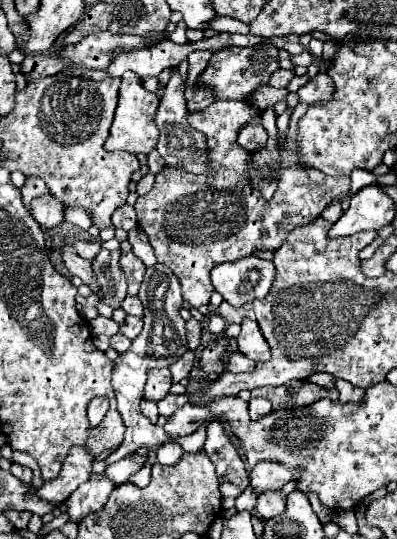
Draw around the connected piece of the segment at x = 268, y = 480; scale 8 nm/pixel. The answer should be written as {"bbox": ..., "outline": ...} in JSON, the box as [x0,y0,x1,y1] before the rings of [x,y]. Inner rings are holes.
{"bbox":[250,461,292,493],"outline":[[[264,461],[264,463],[256,465],[250,473],[250,485],[252,485],[252,489],[256,489],[260,493],[276,491],[288,481],[292,481],[292,473],[288,473],[288,469],[284,469],[282,465],[276,465],[276,463]]]}

